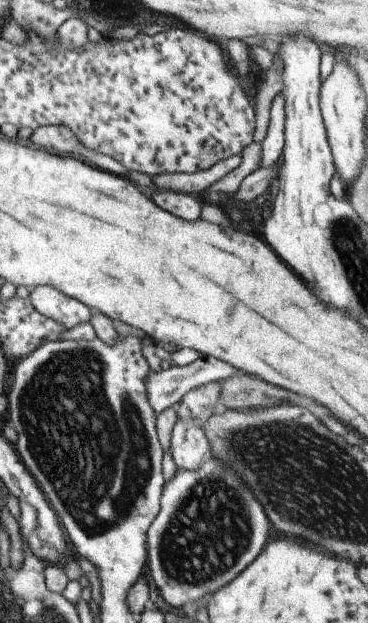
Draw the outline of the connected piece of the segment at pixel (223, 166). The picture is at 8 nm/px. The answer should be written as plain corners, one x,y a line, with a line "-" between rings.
232,155
228,158
216,162
206,171
198,173
160,173
152,177
152,184
159,189
172,190
179,193
199,193
208,189
220,179
223,179
228,173
233,171
241,163
241,155

